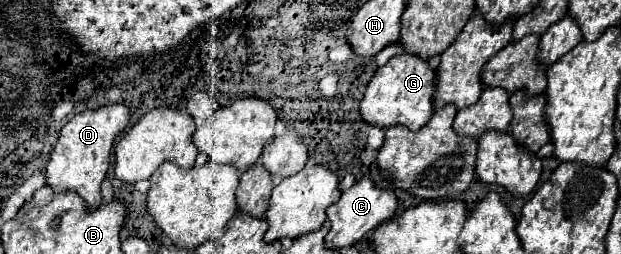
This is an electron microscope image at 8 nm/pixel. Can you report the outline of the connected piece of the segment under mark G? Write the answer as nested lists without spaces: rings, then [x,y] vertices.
[[[400,54],[390,58],[388,64],[380,66],[374,74],[374,78],[368,84],[368,90],[360,102],[360,114],[364,122],[374,126],[394,126],[404,124],[410,130],[420,130],[428,118],[434,114],[434,90],[438,74],[430,66],[428,60],[416,56],[416,54]]]

